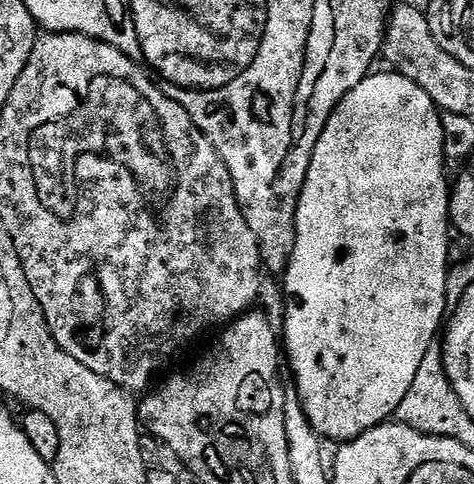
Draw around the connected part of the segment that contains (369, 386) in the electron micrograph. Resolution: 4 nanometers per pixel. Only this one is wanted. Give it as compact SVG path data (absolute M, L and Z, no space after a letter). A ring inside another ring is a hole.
M384 70L385 72L374 71L365 77L363 82L359 82L359 86L355 86L355 90L351 90L339 102L339 106L331 114L331 118L327 122L327 126L323 130L323 134L319 138L319 142L315 146L315 150L311 154L311 166L307 170L307 178L303 182L303 190L297 199L297 213L295 214L295 246L293 253L289 259L289 265L285 267L283 273L283 287L285 289L285 327L283 329L283 352L289 356L289 368L293 371L293 380L298 400L300 400L305 417L313 429L317 431L318 436L326 441L337 440L336 442L344 442L353 440L357 436L362 436L367 430L371 430L375 426L392 421L397 415L397 407L399 402L403 402L403 398L407 398L407 390L411 390L411 382L415 382L415 374L419 371L419 365L423 363L423 357L426 356L427 350L434 347L436 338L443 328L443 321L447 316L447 274L451 267L451 259L449 260L449 232L451 236L451 221L449 218L449 194L451 191L450 177L445 177L445 168L447 169L447 161L443 154L443 126L441 125L441 112L437 104L427 94L427 90L423 90L419 86L415 86L415 82L411 82L411 78L400 76L398 72L392 70Z

